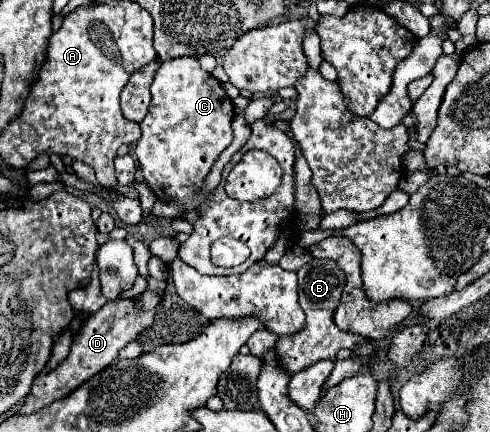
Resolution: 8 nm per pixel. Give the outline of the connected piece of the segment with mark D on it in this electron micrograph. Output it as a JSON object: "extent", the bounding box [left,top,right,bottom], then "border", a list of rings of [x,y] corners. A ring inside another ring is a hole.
{"extent":[19,290,163,414],"border":[[[145,290],[143,294],[139,294],[135,298],[115,300],[115,304],[107,302],[97,314],[91,314],[83,322],[79,332],[75,334],[69,356],[55,370],[51,370],[49,374],[43,372],[33,380],[33,388],[31,388],[27,400],[23,402],[23,406],[19,408],[19,414],[33,414],[33,412],[45,408],[47,404],[51,404],[59,398],[65,398],[71,390],[79,388],[79,384],[83,384],[87,378],[95,376],[95,372],[109,366],[117,358],[117,354],[123,346],[127,346],[139,334],[143,334],[147,328],[151,328],[155,314],[161,308],[161,304],[163,304],[161,294]]]}

